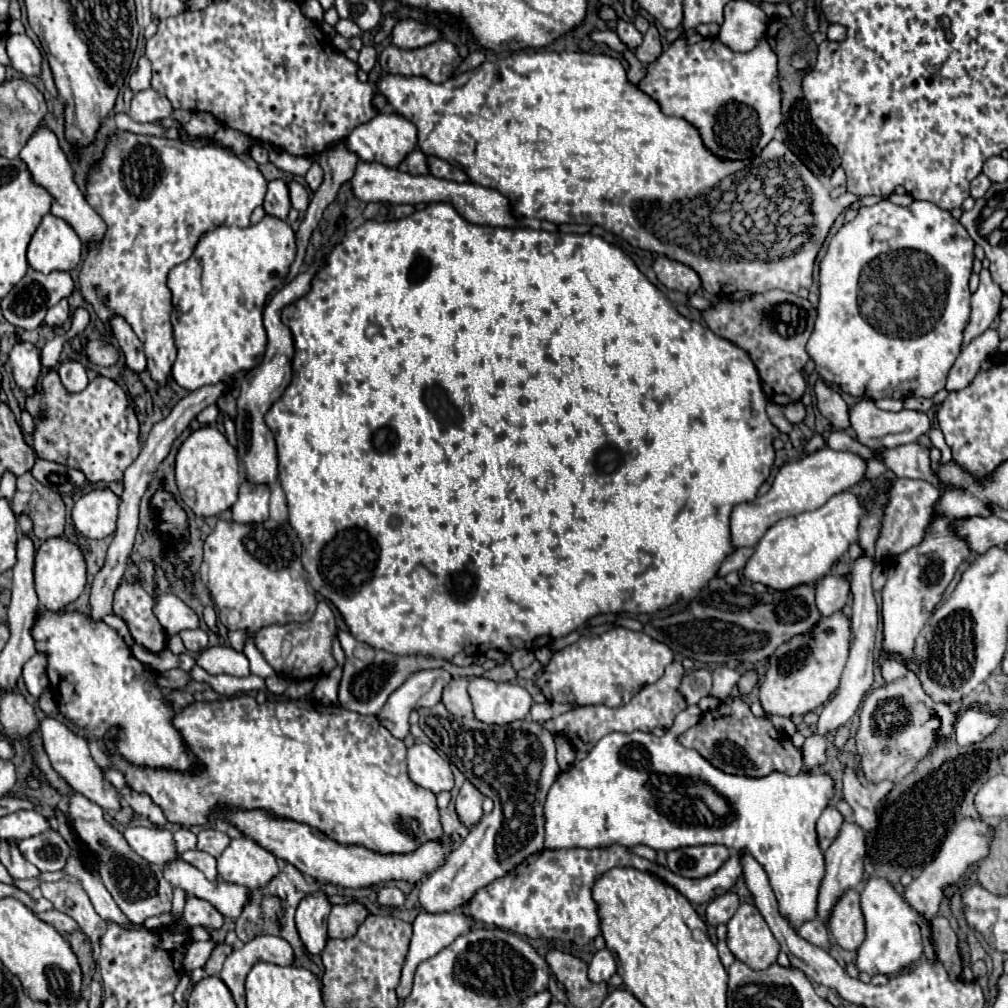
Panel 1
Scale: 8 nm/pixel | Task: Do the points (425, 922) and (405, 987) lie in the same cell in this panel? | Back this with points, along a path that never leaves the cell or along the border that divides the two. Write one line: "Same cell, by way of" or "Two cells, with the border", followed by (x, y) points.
Same cell, by way of (419, 929)

